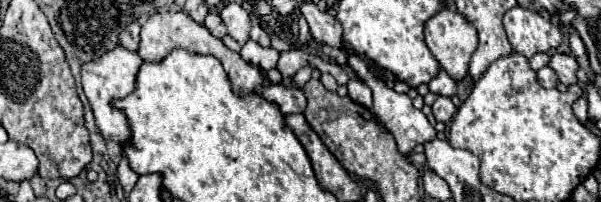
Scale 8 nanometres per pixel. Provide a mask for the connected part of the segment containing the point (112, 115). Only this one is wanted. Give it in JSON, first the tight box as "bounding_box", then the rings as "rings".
{"bounding_box":[82,46,144,146],"rings":[[[118,46],[116,50],[106,52],[100,58],[82,66],[82,88],[86,92],[86,98],[88,98],[90,106],[92,106],[98,130],[104,136],[104,140],[114,140],[120,146],[128,146],[132,134],[130,134],[130,128],[128,128],[128,118],[124,116],[124,112],[120,112],[118,108],[112,106],[112,100],[114,98],[124,98],[124,96],[134,92],[136,72],[140,70],[142,62],[144,60],[140,60],[140,56],[136,52],[130,52],[122,46]]]}

